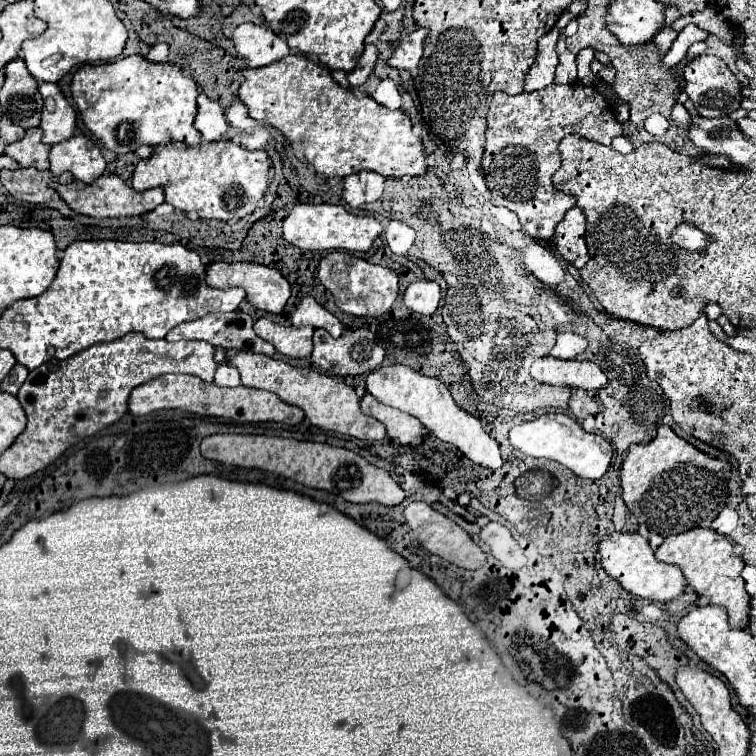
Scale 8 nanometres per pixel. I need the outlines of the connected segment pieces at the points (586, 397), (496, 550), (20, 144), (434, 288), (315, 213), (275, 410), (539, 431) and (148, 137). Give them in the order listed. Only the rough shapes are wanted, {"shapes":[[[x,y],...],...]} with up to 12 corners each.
{"shapes":[[[571,389],[569,409],[577,419],[597,415],[597,395]],[[491,521],[481,529],[481,541],[509,569],[527,563],[511,531]],[[33,127],[5,153],[21,167],[49,169],[49,149]],[[419,279],[403,293],[403,303],[417,313],[433,315],[441,289]],[[299,203],[283,237],[307,251],[369,251],[383,225],[341,205]],[[165,375],[131,391],[129,411],[181,409],[237,423],[299,425],[271,391]],[[565,413],[519,423],[509,441],[585,479],[603,477],[611,443]],[[143,55],[81,65],[87,129],[115,153],[181,141],[197,83]]]}

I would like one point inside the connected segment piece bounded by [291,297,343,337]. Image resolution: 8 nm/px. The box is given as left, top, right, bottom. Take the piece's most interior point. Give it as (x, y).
(308, 312)

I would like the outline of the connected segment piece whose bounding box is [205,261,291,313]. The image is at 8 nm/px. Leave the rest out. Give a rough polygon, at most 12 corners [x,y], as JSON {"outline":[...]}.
{"outline":[[213,263],[207,285],[239,285],[257,309],[281,313],[291,291],[259,263]]}

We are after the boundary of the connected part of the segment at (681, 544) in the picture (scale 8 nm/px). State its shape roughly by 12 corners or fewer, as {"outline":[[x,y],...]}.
{"outline":[[715,529],[669,535],[655,551],[747,627],[743,559]]}

